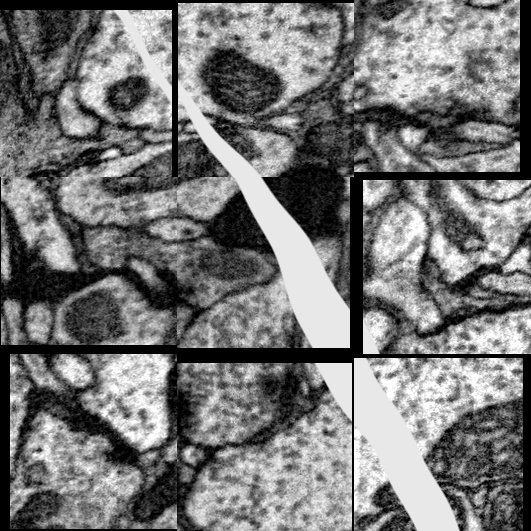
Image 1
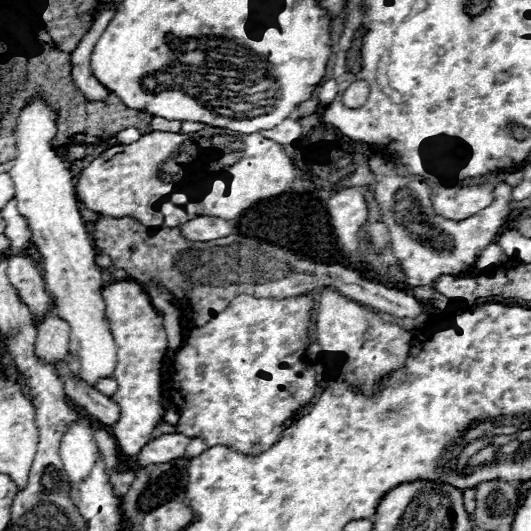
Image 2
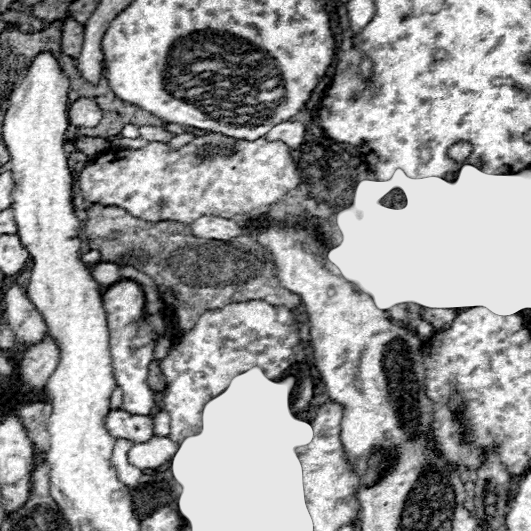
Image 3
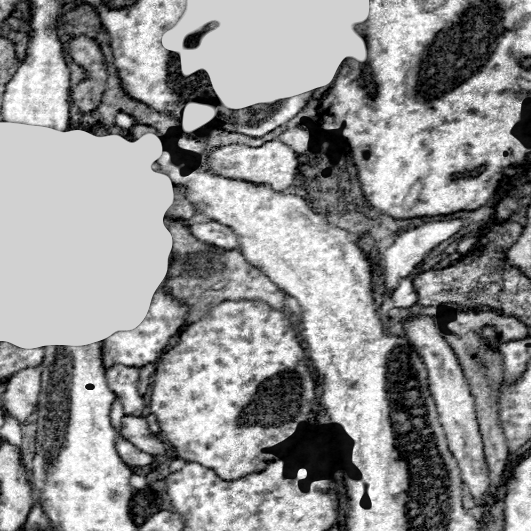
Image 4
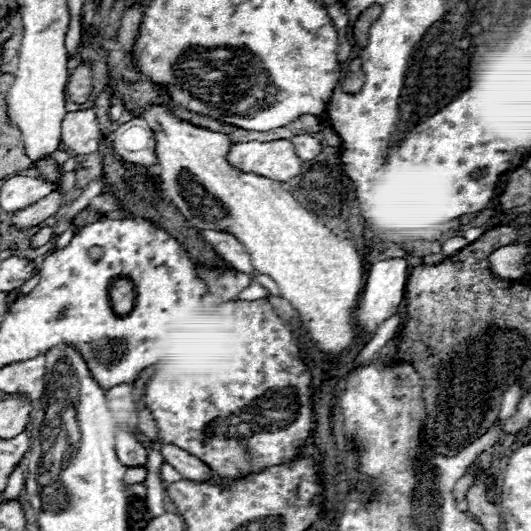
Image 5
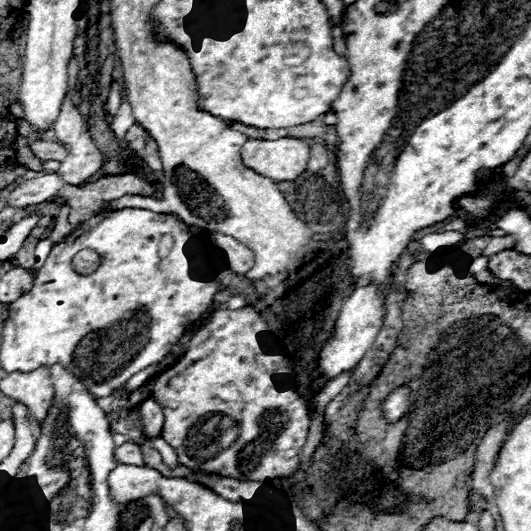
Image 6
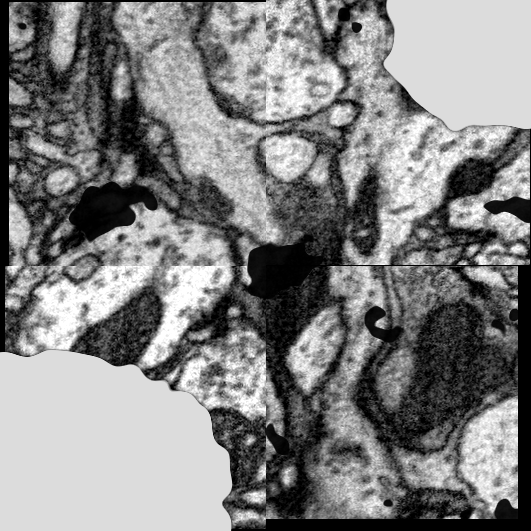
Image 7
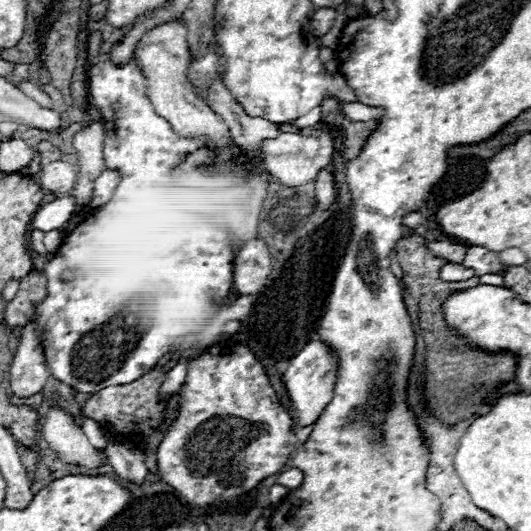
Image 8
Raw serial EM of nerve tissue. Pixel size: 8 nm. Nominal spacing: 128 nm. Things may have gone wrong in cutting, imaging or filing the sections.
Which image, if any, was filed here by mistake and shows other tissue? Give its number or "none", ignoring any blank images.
none

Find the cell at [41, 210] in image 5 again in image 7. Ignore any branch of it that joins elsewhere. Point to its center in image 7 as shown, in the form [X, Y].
[173, 199]

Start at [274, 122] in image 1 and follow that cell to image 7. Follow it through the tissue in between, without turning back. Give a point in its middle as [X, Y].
[321, 176]

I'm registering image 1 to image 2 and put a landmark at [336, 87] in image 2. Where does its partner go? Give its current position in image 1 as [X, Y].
[350, 81]

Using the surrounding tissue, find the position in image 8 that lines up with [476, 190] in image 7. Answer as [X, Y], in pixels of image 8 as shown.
[477, 191]

